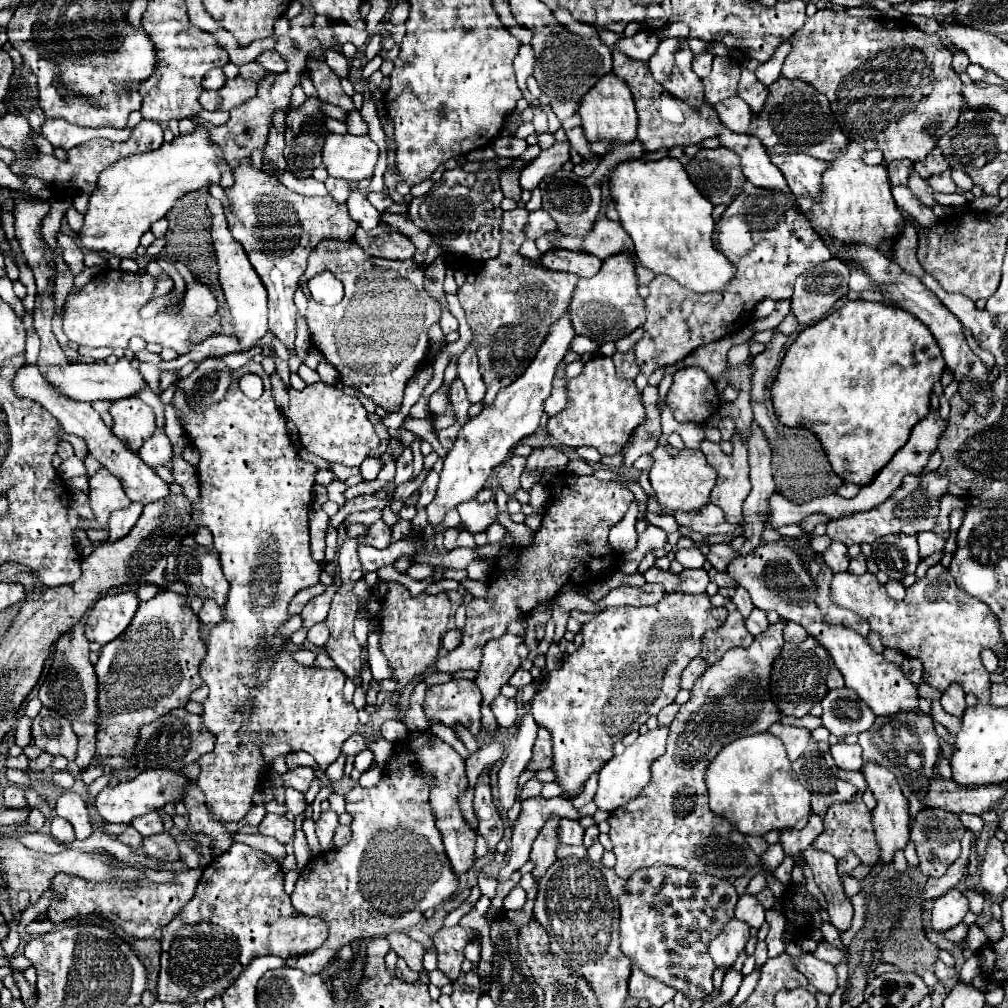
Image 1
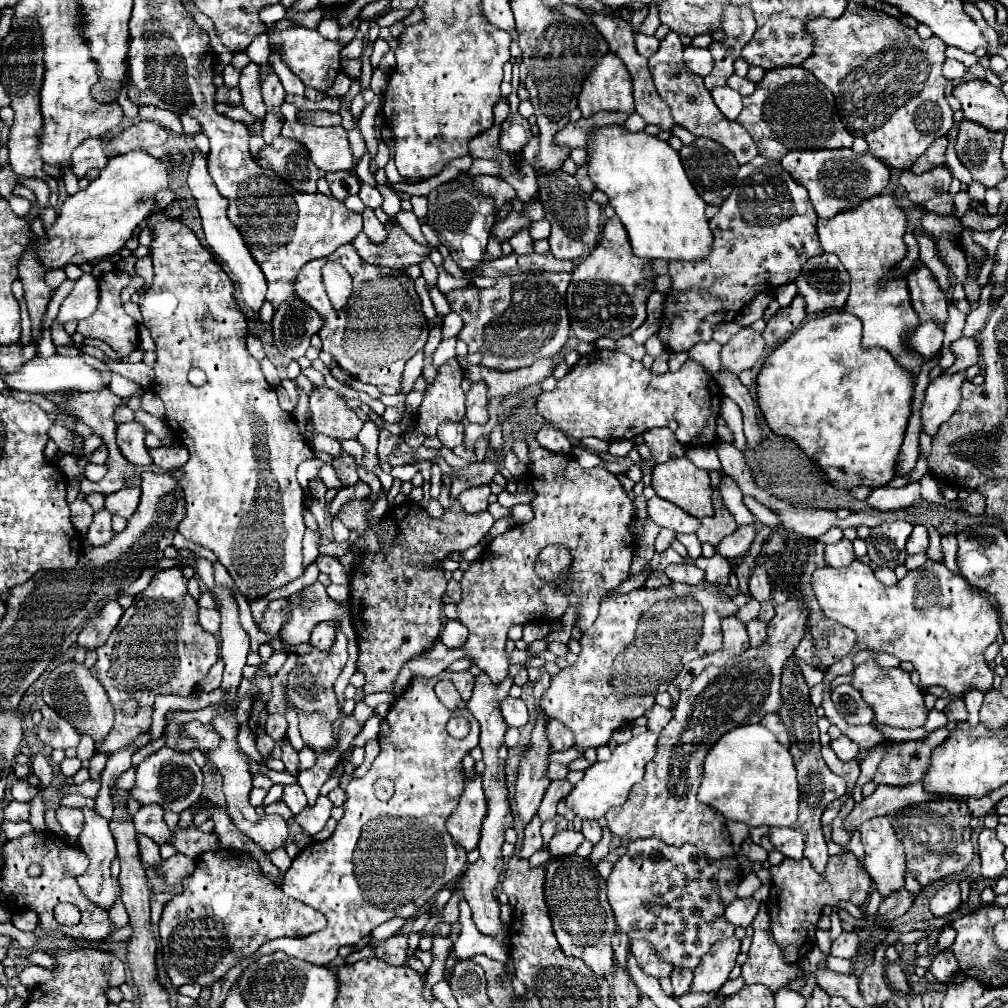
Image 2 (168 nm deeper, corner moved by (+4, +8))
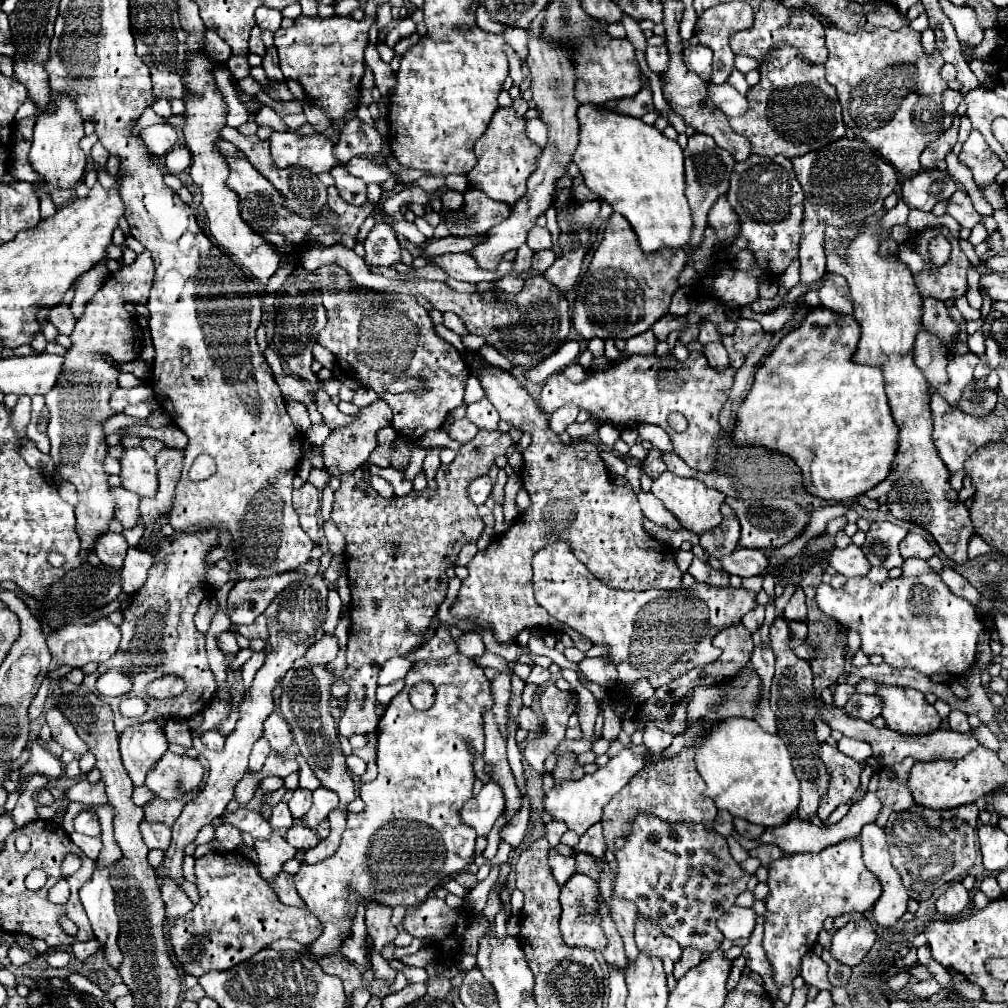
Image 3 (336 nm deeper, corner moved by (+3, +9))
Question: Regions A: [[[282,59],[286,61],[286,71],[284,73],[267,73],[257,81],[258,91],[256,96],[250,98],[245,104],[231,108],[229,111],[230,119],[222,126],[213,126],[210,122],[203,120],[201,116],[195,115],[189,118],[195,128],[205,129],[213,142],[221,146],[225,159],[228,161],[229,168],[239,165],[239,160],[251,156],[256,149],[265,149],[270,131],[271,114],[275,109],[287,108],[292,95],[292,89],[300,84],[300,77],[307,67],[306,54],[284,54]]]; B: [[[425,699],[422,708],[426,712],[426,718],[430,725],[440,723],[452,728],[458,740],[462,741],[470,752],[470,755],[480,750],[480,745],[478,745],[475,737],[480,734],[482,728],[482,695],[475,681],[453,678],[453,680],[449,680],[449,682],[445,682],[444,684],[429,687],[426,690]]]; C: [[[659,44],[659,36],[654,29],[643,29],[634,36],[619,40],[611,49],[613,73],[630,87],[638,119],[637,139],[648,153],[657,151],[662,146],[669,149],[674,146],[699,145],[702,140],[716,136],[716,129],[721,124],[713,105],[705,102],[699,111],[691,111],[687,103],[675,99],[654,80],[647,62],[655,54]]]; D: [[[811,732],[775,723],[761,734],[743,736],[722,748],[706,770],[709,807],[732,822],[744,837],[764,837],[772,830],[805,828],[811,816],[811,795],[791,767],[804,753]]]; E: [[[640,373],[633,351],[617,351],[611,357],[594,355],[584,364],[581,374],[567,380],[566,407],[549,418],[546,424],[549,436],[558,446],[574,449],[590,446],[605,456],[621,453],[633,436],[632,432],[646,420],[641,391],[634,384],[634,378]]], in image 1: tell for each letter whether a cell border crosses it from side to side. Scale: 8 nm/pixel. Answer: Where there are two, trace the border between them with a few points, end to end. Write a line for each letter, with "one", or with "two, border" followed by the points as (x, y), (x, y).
A: one
B: two, border (452, 728), (459, 723), (474, 737)
C: two, border (612, 49), (617, 49), (646, 63)
D: two, border (766, 731), (773, 733), (782, 741), (787, 757), (791, 761)
E: two, border (611, 357), (616, 374), (619, 377), (633, 380)

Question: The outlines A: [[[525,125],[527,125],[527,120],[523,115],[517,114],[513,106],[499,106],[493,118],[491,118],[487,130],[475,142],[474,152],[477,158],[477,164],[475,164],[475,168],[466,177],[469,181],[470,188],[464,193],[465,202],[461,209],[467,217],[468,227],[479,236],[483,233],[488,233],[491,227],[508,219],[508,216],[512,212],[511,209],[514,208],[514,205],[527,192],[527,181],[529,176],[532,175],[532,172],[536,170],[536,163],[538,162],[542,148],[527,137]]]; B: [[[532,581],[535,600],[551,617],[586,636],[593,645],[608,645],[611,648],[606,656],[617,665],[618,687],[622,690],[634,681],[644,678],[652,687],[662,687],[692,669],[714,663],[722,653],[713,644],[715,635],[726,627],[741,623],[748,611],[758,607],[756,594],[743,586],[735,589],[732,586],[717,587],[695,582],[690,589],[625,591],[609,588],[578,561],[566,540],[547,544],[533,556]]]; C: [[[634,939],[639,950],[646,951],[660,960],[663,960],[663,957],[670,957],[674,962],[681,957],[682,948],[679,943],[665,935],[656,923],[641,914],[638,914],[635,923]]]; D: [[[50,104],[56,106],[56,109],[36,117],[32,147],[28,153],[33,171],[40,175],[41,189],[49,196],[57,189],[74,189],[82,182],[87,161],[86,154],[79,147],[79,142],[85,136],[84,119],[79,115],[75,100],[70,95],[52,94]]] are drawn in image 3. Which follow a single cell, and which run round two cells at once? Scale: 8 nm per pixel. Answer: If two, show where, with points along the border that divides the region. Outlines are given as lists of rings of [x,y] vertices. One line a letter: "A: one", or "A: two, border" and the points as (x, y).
A: two, border (470, 188), (479, 188), (493, 199), (501, 200), (511, 208)
B: one
C: one
D: one

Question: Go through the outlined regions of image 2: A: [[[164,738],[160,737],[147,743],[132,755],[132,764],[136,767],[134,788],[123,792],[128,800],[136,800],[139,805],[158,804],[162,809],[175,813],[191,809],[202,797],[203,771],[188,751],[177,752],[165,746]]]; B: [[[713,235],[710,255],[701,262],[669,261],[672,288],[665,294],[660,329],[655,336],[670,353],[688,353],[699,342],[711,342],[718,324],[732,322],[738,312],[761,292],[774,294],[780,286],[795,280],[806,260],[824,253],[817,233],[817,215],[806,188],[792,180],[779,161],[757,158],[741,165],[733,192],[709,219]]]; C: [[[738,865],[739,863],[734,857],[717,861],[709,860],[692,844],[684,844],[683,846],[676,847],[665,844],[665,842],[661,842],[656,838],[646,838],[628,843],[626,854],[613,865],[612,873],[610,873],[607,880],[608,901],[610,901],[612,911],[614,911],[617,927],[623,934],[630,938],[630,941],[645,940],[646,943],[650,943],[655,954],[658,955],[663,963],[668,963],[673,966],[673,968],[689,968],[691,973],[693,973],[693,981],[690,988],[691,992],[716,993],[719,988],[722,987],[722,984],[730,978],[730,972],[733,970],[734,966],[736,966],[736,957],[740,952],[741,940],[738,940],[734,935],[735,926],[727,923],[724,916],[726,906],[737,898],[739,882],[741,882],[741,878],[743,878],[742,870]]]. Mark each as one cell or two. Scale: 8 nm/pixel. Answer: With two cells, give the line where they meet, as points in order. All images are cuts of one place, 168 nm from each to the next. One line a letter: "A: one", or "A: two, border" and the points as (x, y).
A: two, border (165, 747), (146, 757), (136, 767)
B: one
C: two, border (733, 935), (731, 934), (717, 941), (701, 958), (693, 973)

